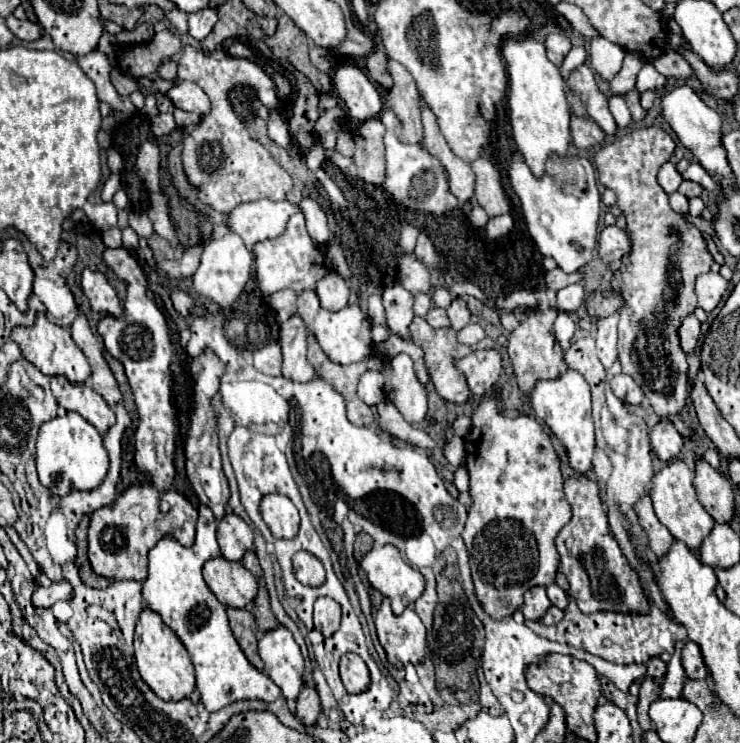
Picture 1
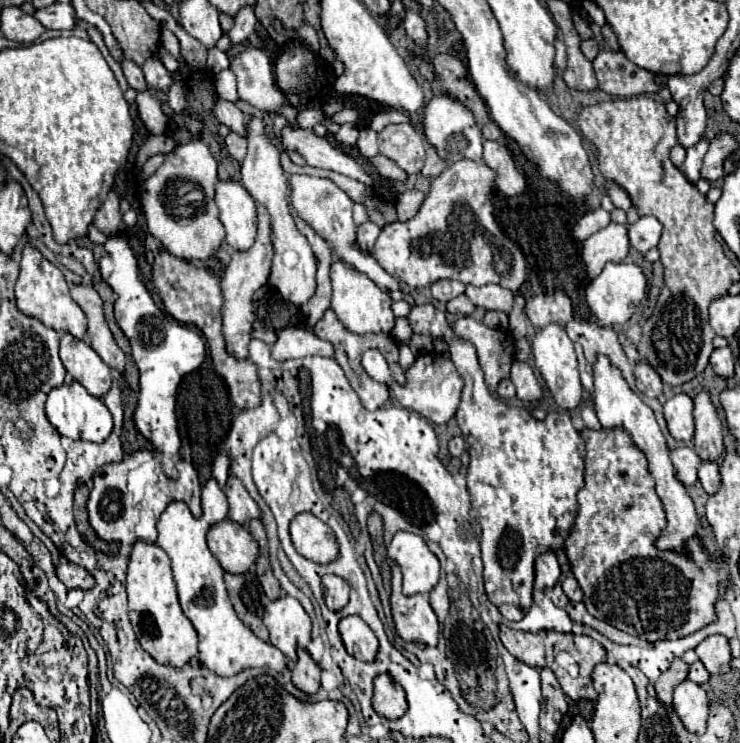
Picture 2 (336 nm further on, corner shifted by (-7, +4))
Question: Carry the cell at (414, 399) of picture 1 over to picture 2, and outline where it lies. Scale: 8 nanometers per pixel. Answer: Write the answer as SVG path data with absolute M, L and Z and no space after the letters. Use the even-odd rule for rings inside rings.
M426 352L414 360L414 364L406 370L406 376L408 376L408 386L396 386L396 390L392 390L400 406L422 414L426 420L434 424L444 424L454 416L460 404L462 378L454 370L454 364L450 358L438 352Z

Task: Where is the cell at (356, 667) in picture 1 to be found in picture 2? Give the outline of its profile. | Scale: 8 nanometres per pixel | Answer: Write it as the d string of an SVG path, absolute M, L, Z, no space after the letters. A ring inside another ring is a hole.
M380 674L374 678L374 696L372 706L376 714L384 718L400 718L406 712L406 698L402 686L394 684L394 680L388 674Z

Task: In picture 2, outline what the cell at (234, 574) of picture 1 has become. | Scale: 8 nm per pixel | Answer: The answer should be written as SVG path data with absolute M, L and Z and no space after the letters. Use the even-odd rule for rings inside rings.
M228 518L208 532L208 548L220 566L230 574L244 574L258 558L258 544L244 526Z

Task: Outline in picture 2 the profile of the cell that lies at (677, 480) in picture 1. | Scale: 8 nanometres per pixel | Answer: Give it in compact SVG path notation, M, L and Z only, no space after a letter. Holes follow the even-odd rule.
M680 446L676 450L670 450L670 458L674 464L674 472L680 484L684 484L686 488L694 486L698 480L698 466L700 466L700 458L694 452L694 448L688 446Z

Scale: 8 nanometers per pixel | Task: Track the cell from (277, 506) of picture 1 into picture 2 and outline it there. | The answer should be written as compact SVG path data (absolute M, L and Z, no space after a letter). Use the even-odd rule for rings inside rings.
M310 512L294 516L290 524L290 538L298 554L318 564L332 562L338 556L338 544L334 542L334 532L320 518Z

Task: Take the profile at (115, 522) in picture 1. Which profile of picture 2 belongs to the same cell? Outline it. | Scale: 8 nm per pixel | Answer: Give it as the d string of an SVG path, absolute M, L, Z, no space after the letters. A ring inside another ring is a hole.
M140 450L134 452L128 460L102 466L94 474L94 488L88 498L88 514L90 526L98 534L98 538L106 542L120 542L132 546L142 540L148 544L155 543L158 537L156 523L164 508L170 502L182 500L188 504L192 516L200 518L200 482L194 466L190 462L178 460L178 480L168 480L162 470L162 460L156 452Z

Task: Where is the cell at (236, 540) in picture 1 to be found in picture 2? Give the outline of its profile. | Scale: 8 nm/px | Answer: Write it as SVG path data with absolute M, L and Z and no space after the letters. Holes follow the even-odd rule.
M230 476L226 482L226 498L230 504L230 512L228 518L236 524L248 524L254 518L260 518L260 510L256 506L256 502L250 498L250 494L246 492L246 488L242 486L242 482L238 482L238 478Z

